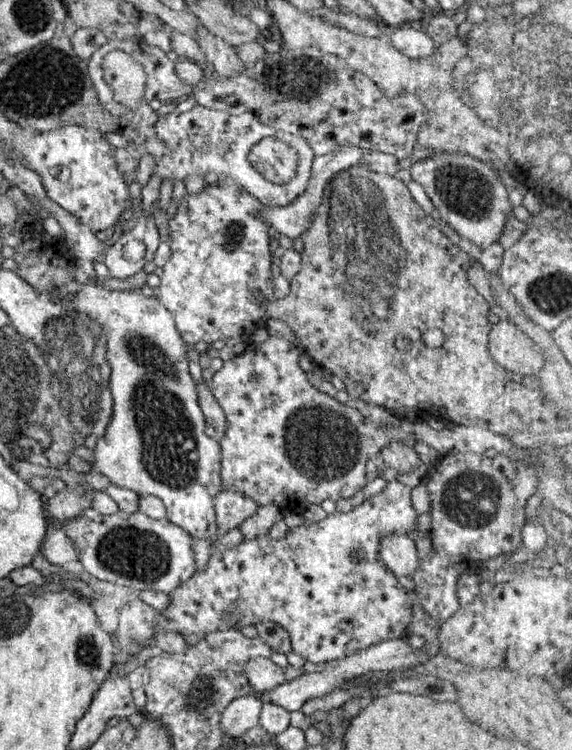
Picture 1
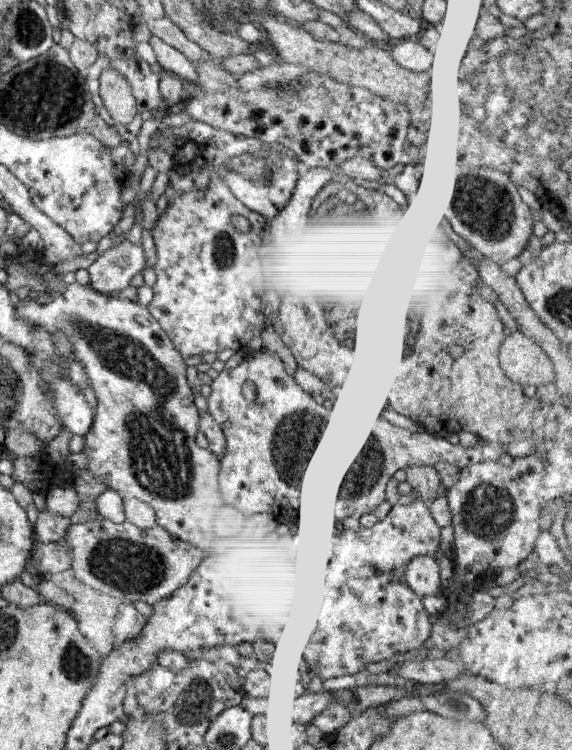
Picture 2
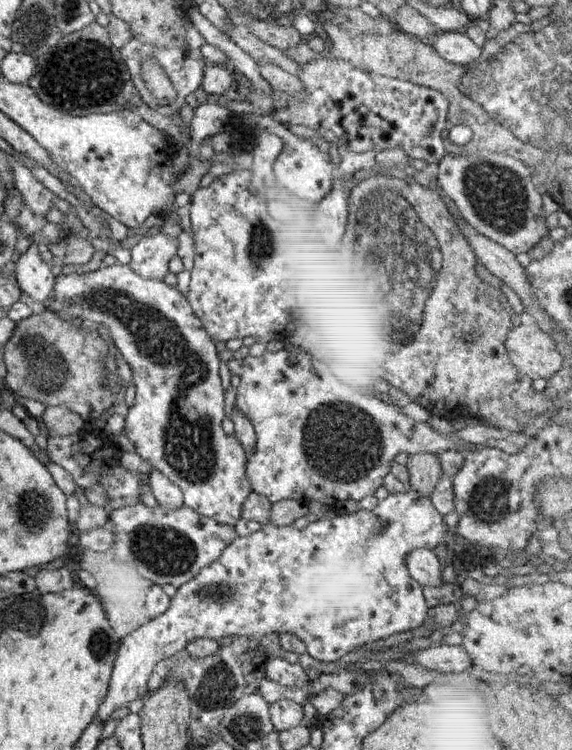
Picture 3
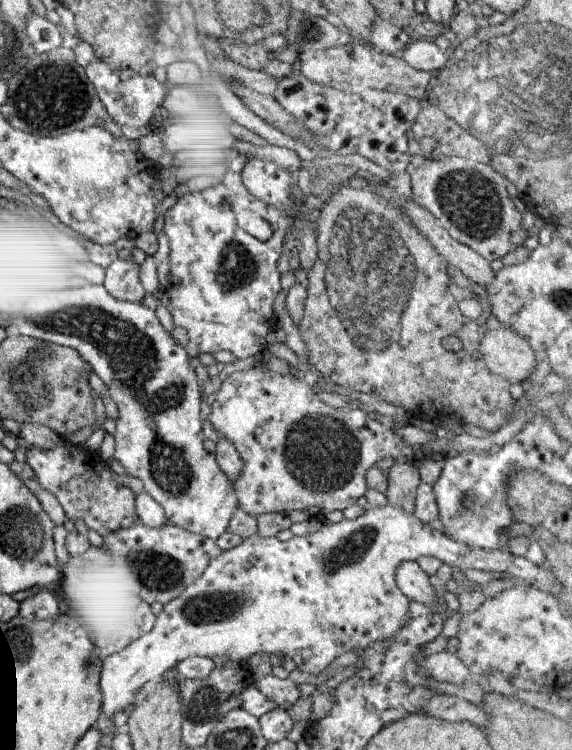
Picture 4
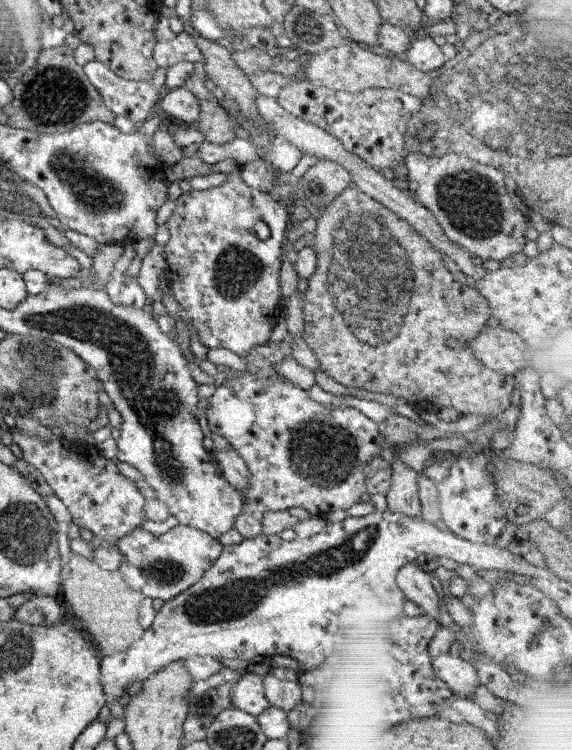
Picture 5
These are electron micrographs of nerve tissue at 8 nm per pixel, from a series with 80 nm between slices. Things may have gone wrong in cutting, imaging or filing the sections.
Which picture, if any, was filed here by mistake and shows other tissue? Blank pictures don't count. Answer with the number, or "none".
none

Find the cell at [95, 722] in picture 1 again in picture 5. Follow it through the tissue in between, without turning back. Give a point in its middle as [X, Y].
[303, 599]

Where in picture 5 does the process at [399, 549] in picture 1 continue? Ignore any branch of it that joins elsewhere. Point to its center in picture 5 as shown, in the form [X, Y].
[417, 586]

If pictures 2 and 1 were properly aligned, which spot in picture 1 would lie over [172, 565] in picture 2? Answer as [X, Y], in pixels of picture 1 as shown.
[179, 553]

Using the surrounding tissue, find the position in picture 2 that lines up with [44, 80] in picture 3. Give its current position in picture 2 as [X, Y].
[9, 103]

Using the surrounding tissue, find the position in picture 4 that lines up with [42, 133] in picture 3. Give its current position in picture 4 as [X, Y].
[11, 157]

